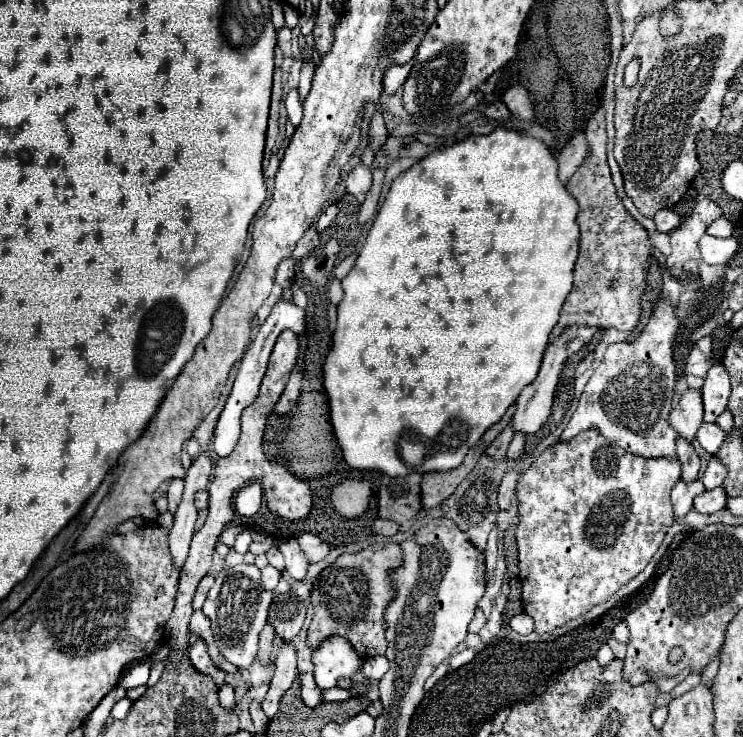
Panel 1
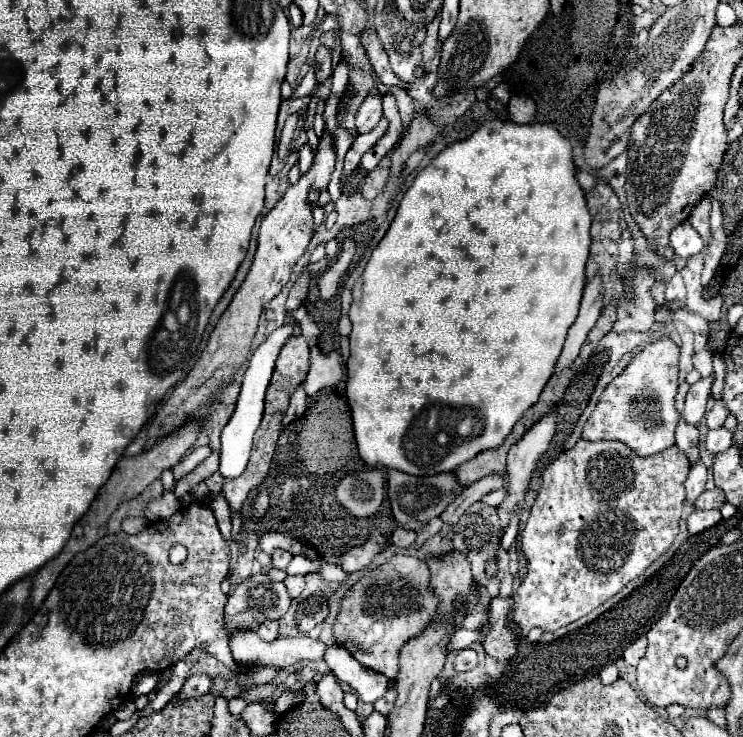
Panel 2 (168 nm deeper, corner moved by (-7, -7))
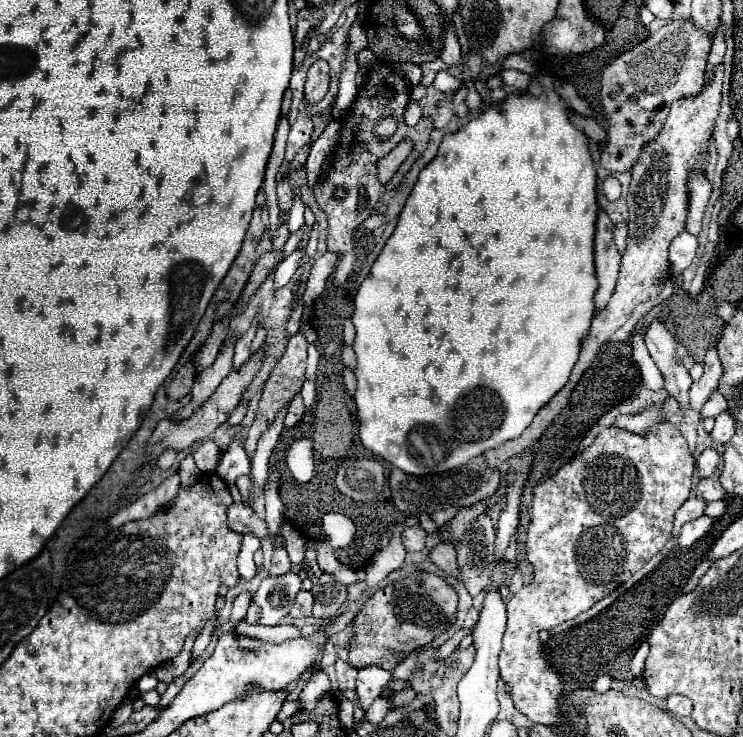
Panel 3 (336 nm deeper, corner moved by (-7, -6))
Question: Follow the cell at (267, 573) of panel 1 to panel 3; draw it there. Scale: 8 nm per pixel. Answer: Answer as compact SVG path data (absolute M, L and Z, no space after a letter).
M300 591L298 597L296 597L296 603L290 611L290 617L294 619L302 619L302 617L310 617L312 615L312 605L314 605L314 599L308 591Z

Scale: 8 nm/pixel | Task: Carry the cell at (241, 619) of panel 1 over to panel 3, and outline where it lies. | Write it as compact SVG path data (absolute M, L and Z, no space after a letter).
M292 571L278 577L266 577L254 595L254 603L262 609L262 621L278 625L280 619L290 613L300 589L302 579Z

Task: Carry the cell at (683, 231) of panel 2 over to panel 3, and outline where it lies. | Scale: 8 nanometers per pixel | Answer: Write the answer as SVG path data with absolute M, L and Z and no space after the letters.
M682 231L672 243L670 243L670 251L668 251L668 259L670 259L670 273L672 275L680 275L696 257L696 249L698 249L698 239L686 231Z

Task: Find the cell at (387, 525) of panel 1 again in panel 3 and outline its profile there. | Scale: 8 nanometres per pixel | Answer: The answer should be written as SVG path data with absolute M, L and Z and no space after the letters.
M414 525L402 533L402 543L408 551L422 551L426 541L426 531L420 525Z

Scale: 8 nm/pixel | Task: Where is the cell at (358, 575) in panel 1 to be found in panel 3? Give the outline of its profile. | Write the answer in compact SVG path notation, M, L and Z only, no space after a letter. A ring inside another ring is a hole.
M416 571L394 585L380 589L358 613L354 621L354 637L350 643L350 663L356 669L376 665L392 671L408 653L418 647L430 645L436 637L446 633L458 613L458 593L438 575L428 571ZM414 577L422 577L422 585ZM416 603L416 605L414 605Z

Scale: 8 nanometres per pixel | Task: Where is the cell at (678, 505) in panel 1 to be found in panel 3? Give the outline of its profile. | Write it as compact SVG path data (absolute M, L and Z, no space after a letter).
M706 449L706 451L702 451L700 457L696 459L696 467L698 467L700 477L702 477L702 479L704 479L704 477L710 477L710 475L716 471L718 463L720 463L720 453L718 453L716 449Z

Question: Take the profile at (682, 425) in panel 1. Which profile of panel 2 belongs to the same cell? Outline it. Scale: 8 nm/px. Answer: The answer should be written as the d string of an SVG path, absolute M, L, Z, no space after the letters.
M712 376L698 380L696 384L690 386L690 392L686 394L686 406L684 406L684 420L692 426L698 426L706 414L706 406L708 406L708 396L710 396L710 388L712 388Z

